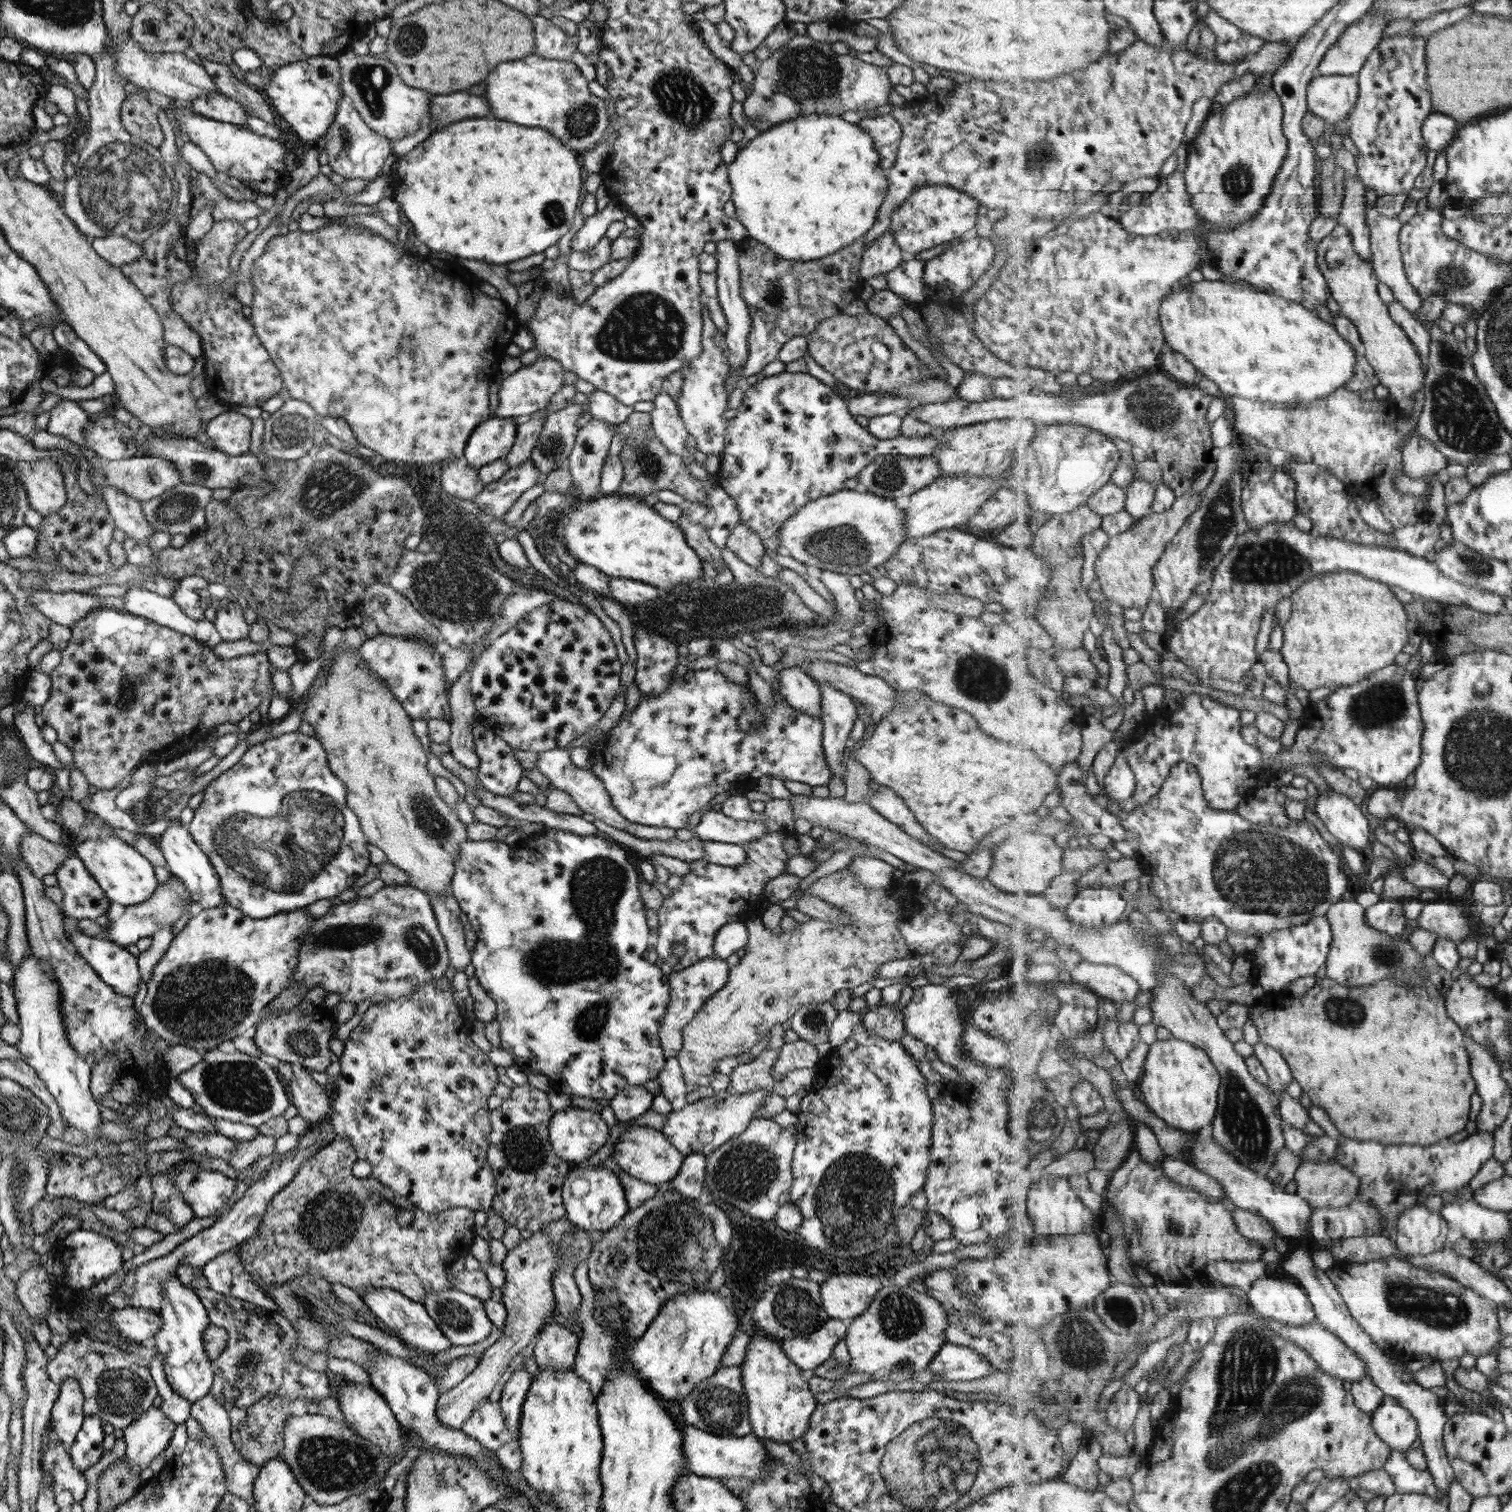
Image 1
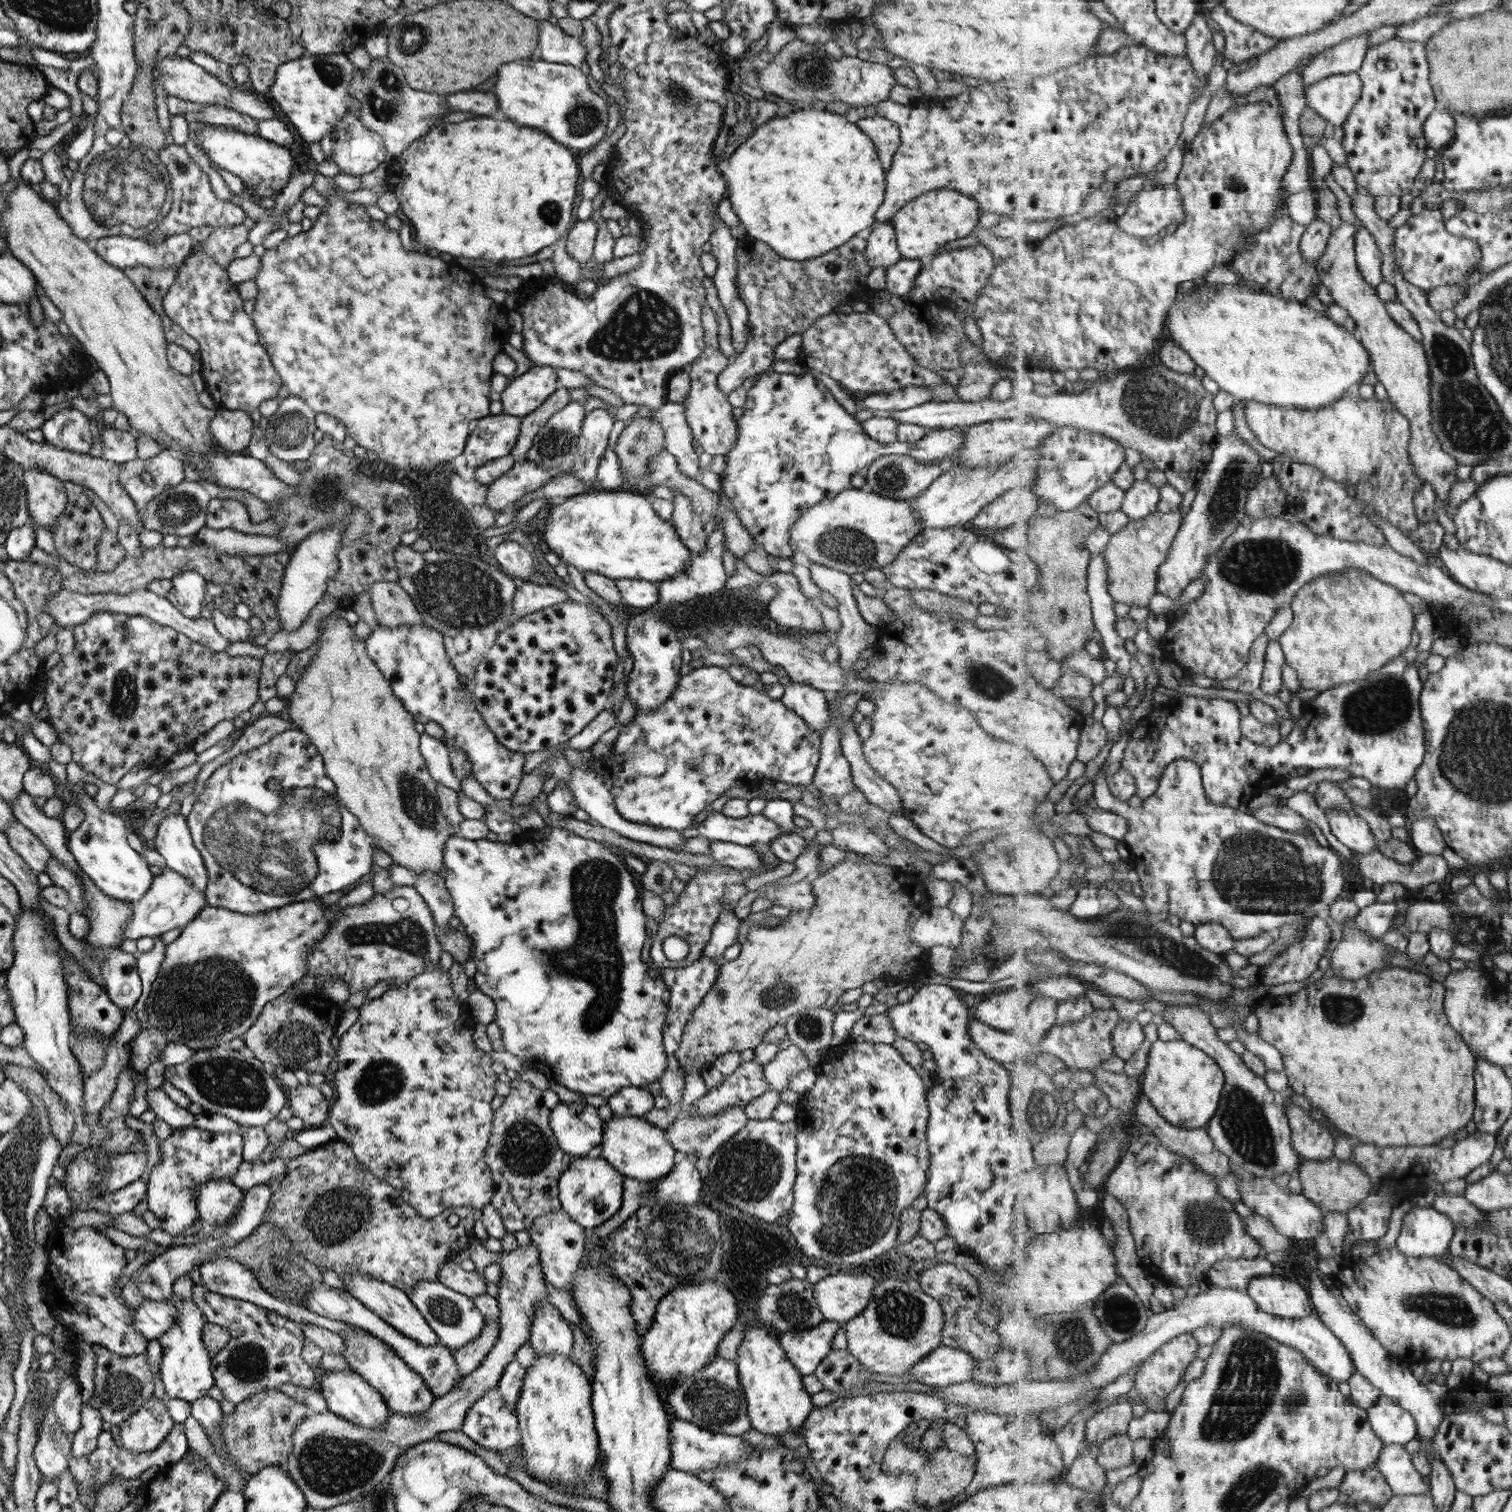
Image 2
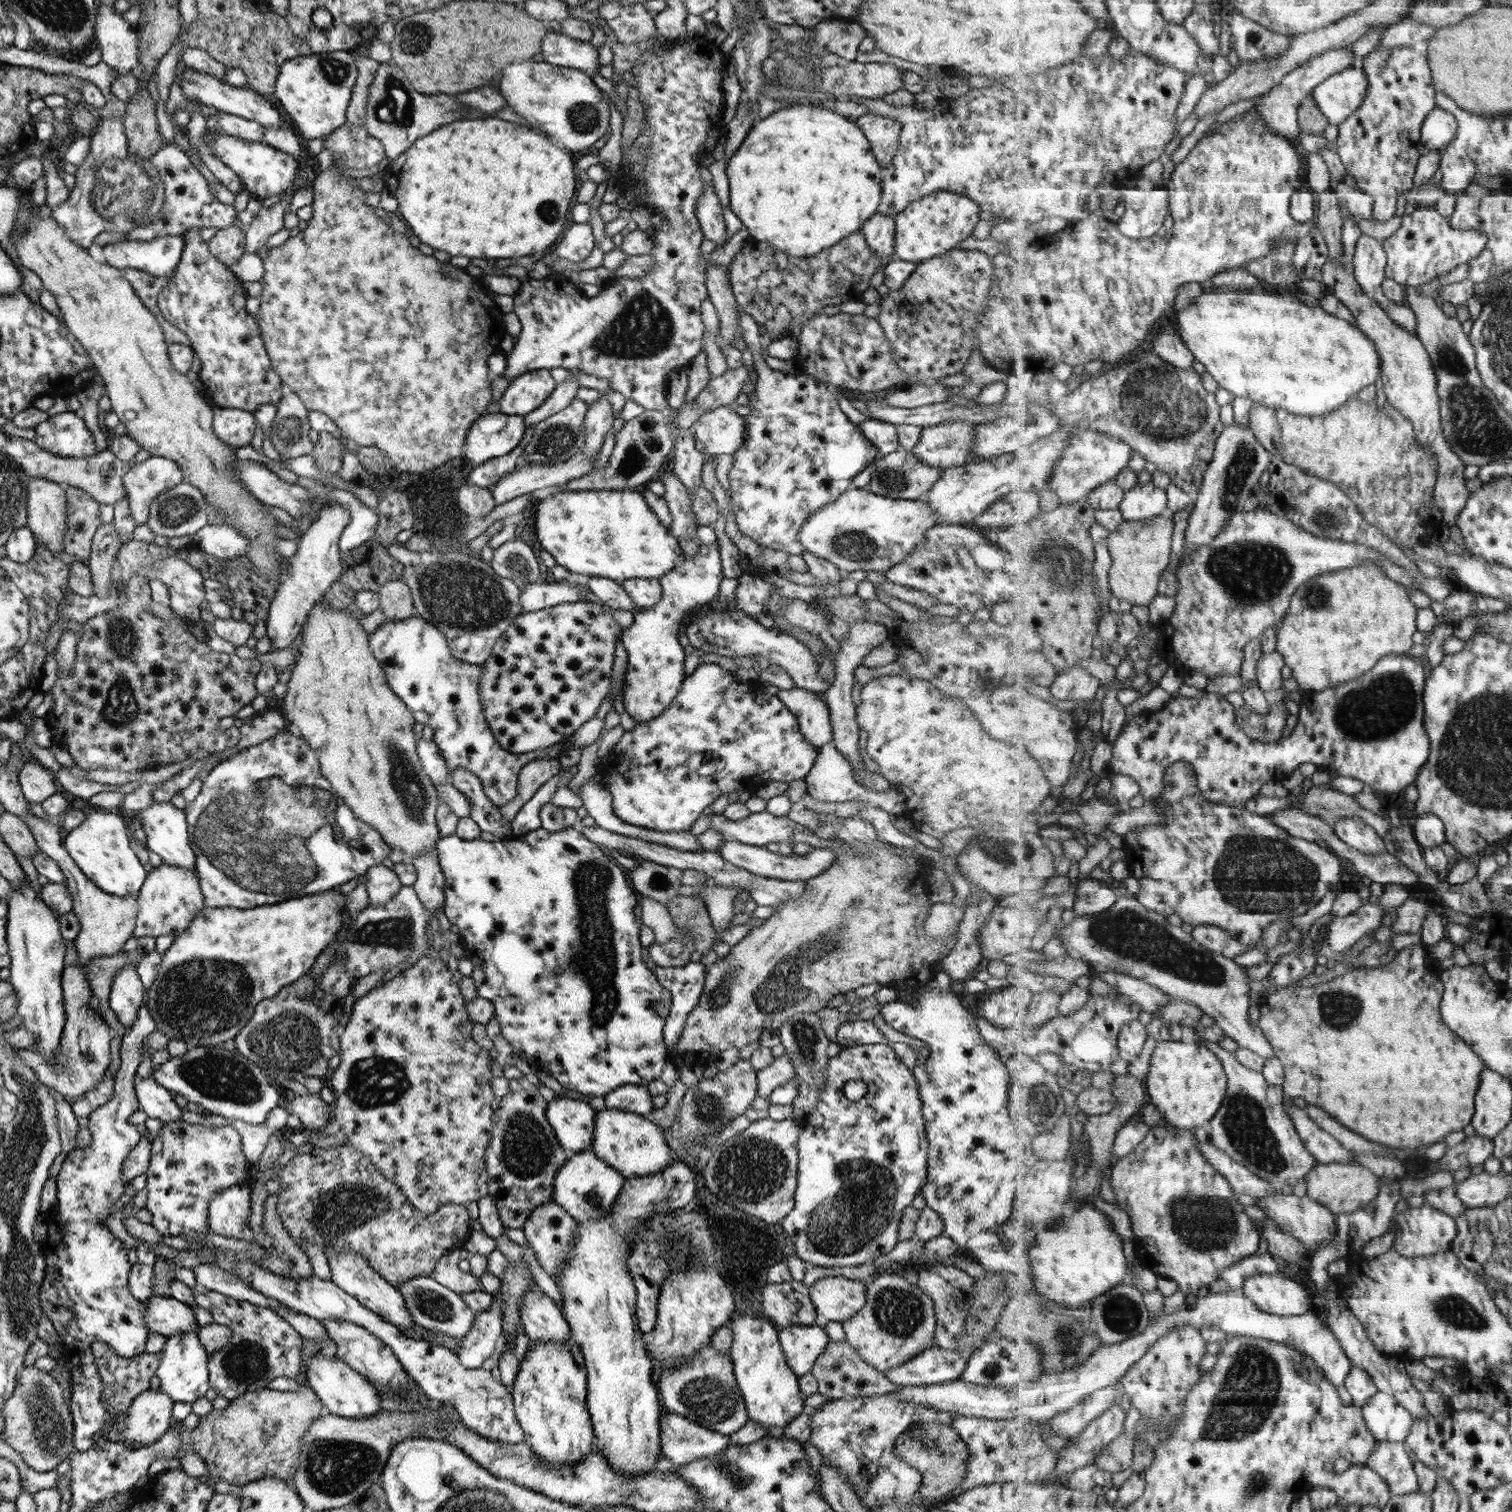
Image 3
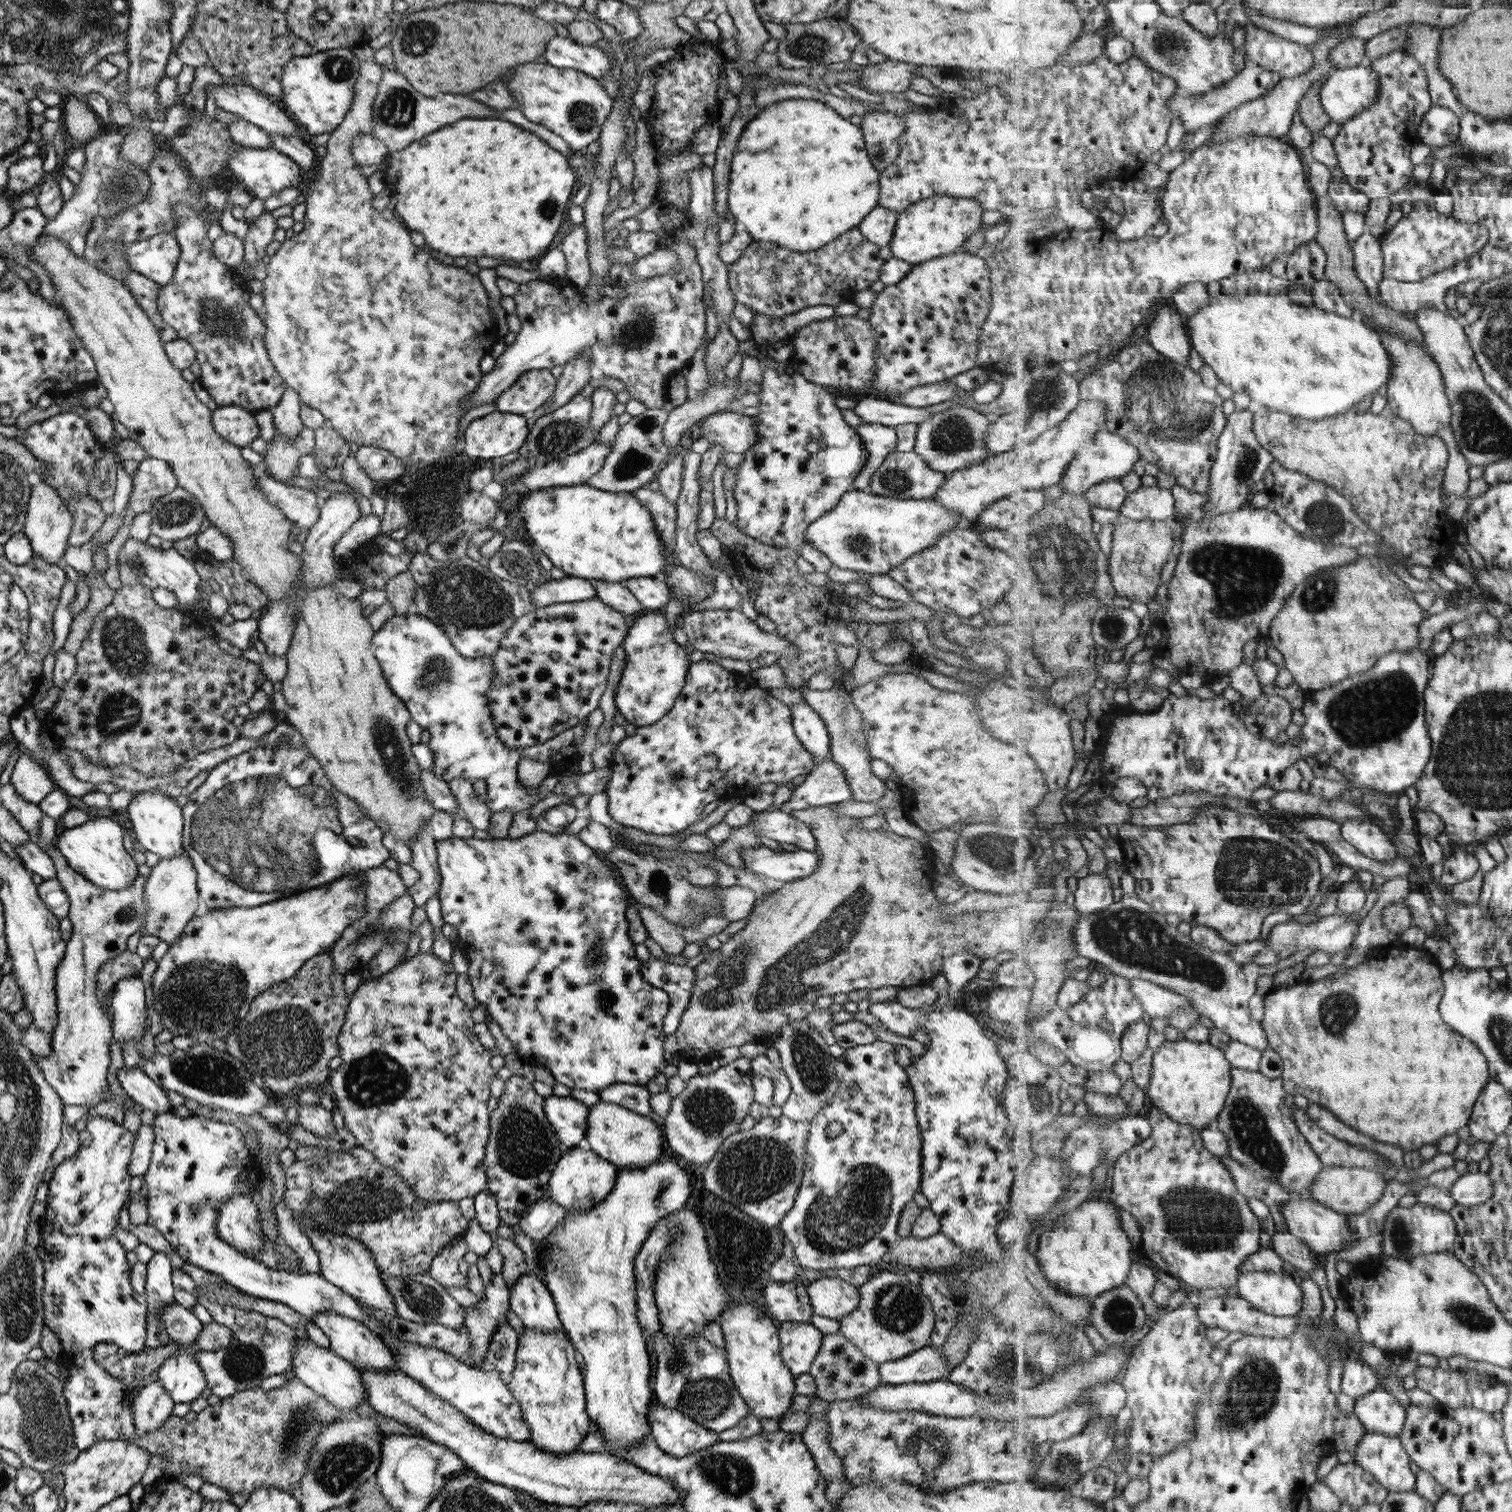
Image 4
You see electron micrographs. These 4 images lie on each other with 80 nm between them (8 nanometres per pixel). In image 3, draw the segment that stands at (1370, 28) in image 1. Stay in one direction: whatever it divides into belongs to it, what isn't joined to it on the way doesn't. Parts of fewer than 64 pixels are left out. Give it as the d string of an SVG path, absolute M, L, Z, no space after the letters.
M1350 46L1320 54L1287 74L1271 92L1256 98L1255 105L1251 109L1256 110L1261 115L1261 119L1267 123L1267 127L1271 127L1275 133L1283 135L1290 140L1297 140L1297 137L1301 138L1302 132L1298 124L1298 110L1302 102L1311 94L1314 88L1325 82L1327 78L1351 67L1355 66L1354 52L1352 52Z

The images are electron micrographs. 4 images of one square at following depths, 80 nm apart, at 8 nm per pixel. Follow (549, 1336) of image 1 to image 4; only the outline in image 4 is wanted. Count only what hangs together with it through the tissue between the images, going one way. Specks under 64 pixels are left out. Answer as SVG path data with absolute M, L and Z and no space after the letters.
M523 1271L508 1286L508 1303L523 1327L538 1331L562 1330L549 1291L529 1271Z

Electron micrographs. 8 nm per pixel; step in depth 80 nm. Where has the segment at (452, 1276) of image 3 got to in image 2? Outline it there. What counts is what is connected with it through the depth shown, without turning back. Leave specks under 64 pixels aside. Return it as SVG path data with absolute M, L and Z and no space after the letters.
M453 1257L438 1266L436 1280L443 1286L468 1297L485 1293L484 1277L475 1271L464 1271L454 1263Z

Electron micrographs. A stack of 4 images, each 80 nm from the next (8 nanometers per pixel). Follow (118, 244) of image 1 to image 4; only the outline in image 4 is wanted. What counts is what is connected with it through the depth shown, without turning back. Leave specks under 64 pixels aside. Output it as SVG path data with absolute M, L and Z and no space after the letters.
M160 232L146 239L127 243L121 254L127 260L129 268L162 286L173 278L180 251L172 233Z

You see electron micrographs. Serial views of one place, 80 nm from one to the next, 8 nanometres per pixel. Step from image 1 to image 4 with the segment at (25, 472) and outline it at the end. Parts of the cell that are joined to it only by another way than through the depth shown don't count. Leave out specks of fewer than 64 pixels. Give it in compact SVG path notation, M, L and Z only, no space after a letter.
M44 482L30 486L30 497L21 531L27 537L32 553L38 554L47 564L60 564L68 547L67 539L71 527L71 515L59 495Z

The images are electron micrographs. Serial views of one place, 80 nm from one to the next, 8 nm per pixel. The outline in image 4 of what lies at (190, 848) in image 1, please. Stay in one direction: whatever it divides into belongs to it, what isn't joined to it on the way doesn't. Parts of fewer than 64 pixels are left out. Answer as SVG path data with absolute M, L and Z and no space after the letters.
M160 790L139 791L128 802L125 812L131 822L132 840L139 842L145 851L154 852L159 858L171 858L185 851L182 846L182 814L173 798L163 795Z

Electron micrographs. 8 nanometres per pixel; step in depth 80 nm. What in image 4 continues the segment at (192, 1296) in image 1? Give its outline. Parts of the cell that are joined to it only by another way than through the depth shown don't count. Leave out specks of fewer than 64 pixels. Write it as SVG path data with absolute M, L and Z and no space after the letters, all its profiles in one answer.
M195 1343L176 1344L178 1350L156 1370L158 1381L174 1403L190 1403L201 1394L206 1382L195 1361Z

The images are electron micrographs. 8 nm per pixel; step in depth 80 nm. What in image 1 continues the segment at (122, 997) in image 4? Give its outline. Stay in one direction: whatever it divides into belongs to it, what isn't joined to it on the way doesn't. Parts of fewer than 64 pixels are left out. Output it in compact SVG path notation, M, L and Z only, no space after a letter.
M70 926L71 944L76 953L117 994L135 996L140 982L136 957L109 940L90 937Z

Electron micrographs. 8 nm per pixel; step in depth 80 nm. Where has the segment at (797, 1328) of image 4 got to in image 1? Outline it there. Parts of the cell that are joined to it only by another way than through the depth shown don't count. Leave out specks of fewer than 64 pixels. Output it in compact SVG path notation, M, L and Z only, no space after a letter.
M828 1318L811 1334L784 1338L779 1345L794 1366L804 1375L810 1374L831 1356L838 1340L844 1338L847 1327L845 1321Z

